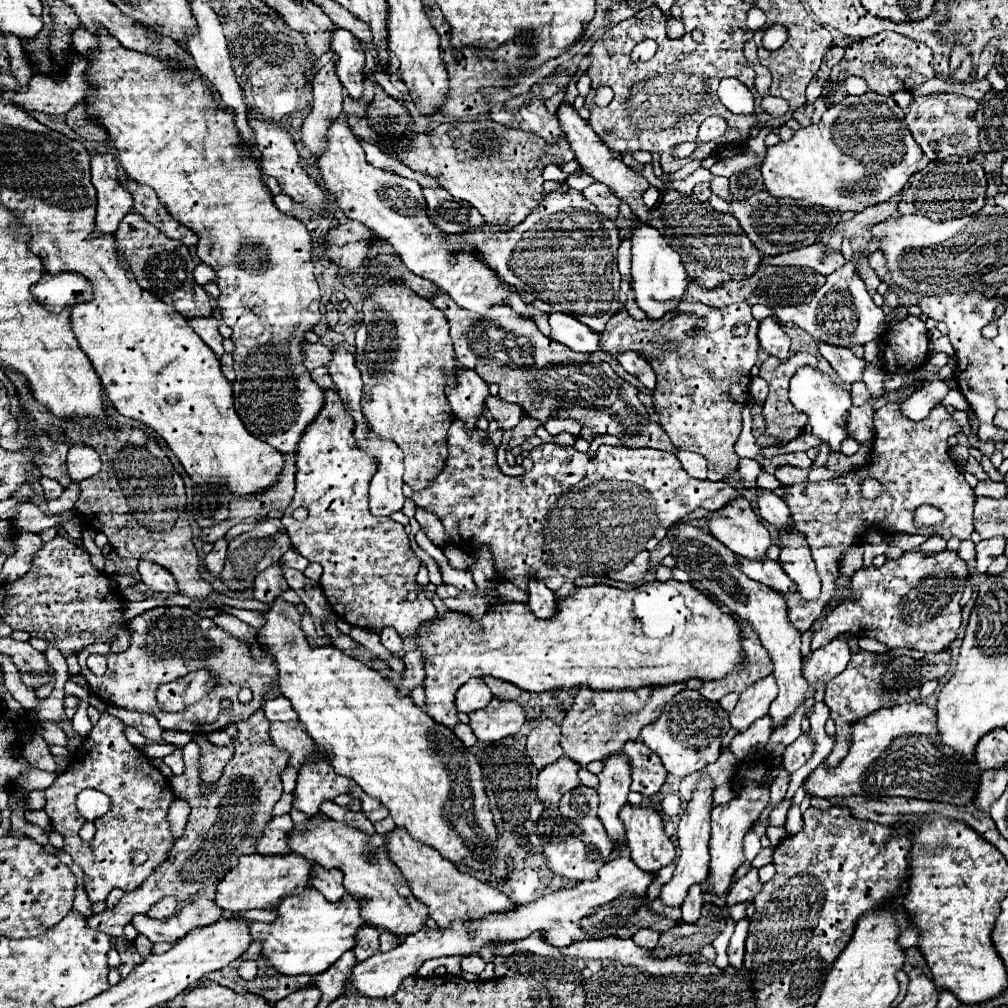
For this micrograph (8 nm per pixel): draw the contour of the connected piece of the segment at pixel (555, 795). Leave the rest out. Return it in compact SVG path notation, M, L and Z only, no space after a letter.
M566 756L546 766L538 774L538 788L536 788L538 798L544 804L554 804L556 800L560 800L564 792L578 788L580 786L580 778L578 778L580 768L582 768L580 764L576 764L574 760Z

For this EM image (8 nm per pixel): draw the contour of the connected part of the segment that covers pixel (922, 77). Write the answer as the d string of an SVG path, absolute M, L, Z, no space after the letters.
M880 32L878 36L852 42L846 48L846 58L842 58L830 74L830 82L842 82L848 76L862 76L870 90L890 96L894 90L910 90L916 84L922 84L934 76L932 52L926 44L914 42L896 32Z

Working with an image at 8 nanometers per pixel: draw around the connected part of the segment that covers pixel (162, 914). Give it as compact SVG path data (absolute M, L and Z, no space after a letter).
M162 898L146 914L150 918L166 918L166 916L172 916L176 912L178 912L178 902L174 898Z

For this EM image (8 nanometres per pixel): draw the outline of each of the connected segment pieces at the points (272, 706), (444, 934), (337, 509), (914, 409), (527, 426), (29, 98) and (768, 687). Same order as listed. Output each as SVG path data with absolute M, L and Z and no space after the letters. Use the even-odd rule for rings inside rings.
M280 694L272 700L268 700L264 706L264 716L270 720L270 722L276 722L276 720L282 720L282 722L288 722L288 720L298 720L296 716L296 710L292 708L292 704L288 704L288 700Z
M616 858L600 868L598 878L578 882L566 890L556 890L528 904L518 904L510 912L482 916L476 920L454 920L448 928L422 928L420 932L406 936L394 950L378 952L376 956L356 964L348 990L356 988L364 996L386 998L396 994L400 982L406 976L414 976L426 960L440 956L468 956L480 952L480 948L488 944L518 942L534 932L542 932L546 942L556 948L564 948L580 940L600 940L612 936L620 926L628 924L640 906L648 902L646 890L652 880L654 876L642 872L630 858Z
M336 390L324 392L324 408L318 412L316 420L306 426L300 442L296 444L296 494L288 508L294 510L304 506L308 516L306 520L294 520L288 510L282 518L282 524L292 540L292 548L310 562L318 562L324 568L320 586L338 618L372 632L380 632L382 628L390 626L400 634L400 638L412 638L424 620L436 618L434 604L428 600L426 590L416 582L420 560L412 554L402 524L394 520L376 520L376 516L368 512L368 484L372 480L372 472L378 468L376 458L360 450L354 438L354 418L336 396ZM414 590L418 590L418 596L410 602L408 592Z
M932 380L924 382L922 388L918 388L914 394L910 394L902 404L900 404L900 414L908 420L924 420L930 410L940 404L940 400L948 394L948 384L942 380Z
M524 416L524 418L522 418L522 422L514 428L514 438L512 438L512 444L516 444L516 446L524 444L524 440L526 440L526 438L534 436L534 430L536 430L538 426L540 426L540 422L538 422L538 420L532 420L532 418Z
M72 46L72 60L62 82L54 82L44 74L32 76L28 90L18 92L10 98L10 102L24 108L26 112L38 110L44 114L66 114L68 108L84 102L84 96L92 92L92 88L86 84L84 70L86 58Z
M766 676L758 682L754 682L752 686L748 686L742 694L740 700L736 704L736 708L730 714L730 722L732 726L742 732L746 730L754 720L762 718L768 714L770 702L778 696L778 686L774 676Z

